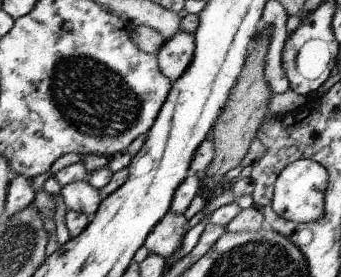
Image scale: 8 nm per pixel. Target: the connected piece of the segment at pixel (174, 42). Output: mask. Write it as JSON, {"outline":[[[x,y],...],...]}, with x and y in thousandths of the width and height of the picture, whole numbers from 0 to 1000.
{"outline":[[[522,112],[510,134],[499,134],[469,170],[457,195],[475,267],[499,285],[501,300],[516,296],[563,227],[572,191],[572,119]]]}

